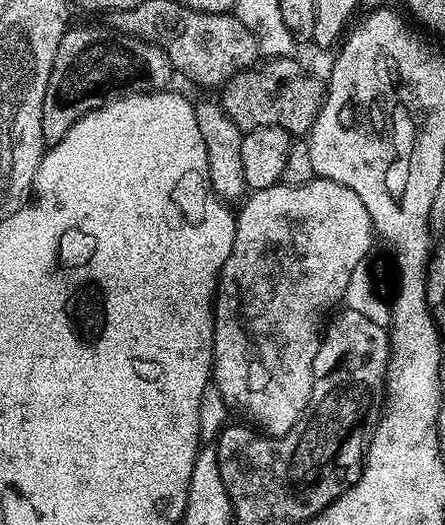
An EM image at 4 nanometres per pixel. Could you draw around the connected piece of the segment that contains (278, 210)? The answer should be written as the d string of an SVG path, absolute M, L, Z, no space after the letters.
M315 177L313 181L303 185L279 183L267 189L253 190L241 202L240 208L242 210L237 210L236 213L236 239L232 243L232 255L228 255L228 259L222 264L222 272L219 273L216 282L212 381L218 385L220 394L230 407L239 405L248 416L258 420L259 430L265 431L272 437L283 437L298 422L312 395L312 363L316 363L316 351L322 342L328 314L345 298L348 283L355 271L365 262L362 260L370 249L370 240L375 240L376 234L373 225L370 224L370 216L364 203L360 203L360 195L356 195L356 191L340 183L329 181L327 177Z

